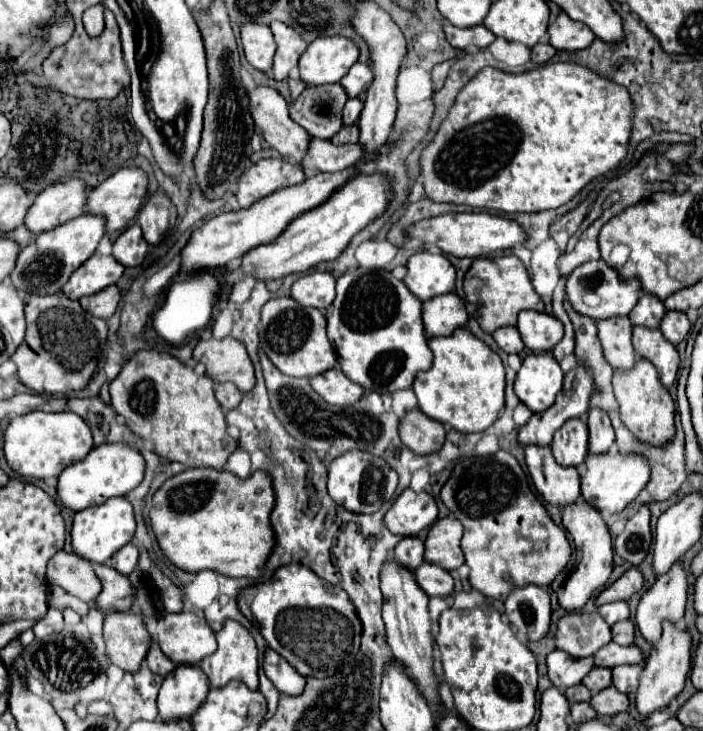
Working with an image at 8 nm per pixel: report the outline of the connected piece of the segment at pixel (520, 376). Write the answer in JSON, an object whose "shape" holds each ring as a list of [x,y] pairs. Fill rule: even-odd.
{"shape":[[[529,354],[515,378],[517,398],[535,414],[545,412],[559,394],[563,372],[551,354]]]}

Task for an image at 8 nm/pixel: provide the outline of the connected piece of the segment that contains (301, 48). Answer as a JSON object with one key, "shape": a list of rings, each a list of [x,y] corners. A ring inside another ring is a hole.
{"shape":[[[277,20],[271,22],[271,32],[273,32],[273,38],[277,44],[277,52],[273,56],[273,66],[271,66],[269,74],[275,80],[285,80],[289,70],[297,66],[297,60],[305,52],[307,42],[293,28],[289,28],[287,24],[277,22]]]}

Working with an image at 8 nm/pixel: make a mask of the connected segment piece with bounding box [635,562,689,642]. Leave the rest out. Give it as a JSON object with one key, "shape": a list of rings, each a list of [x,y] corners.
{"shape":[[[675,562],[669,572],[657,576],[655,584],[643,594],[635,624],[639,632],[649,640],[657,642],[661,636],[661,622],[679,622],[687,604],[687,572],[681,562]]]}

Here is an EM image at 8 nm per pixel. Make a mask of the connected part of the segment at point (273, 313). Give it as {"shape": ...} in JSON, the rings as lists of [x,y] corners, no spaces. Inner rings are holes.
{"shape":[[[271,298],[261,308],[261,348],[287,376],[311,378],[337,364],[337,354],[325,334],[325,316],[317,308],[303,308],[293,298]]]}

